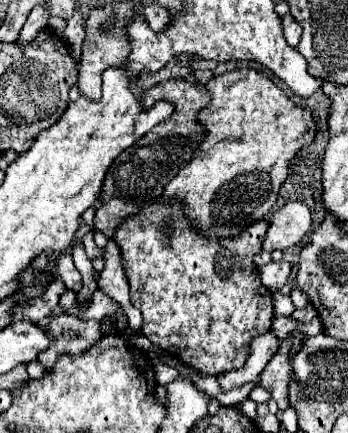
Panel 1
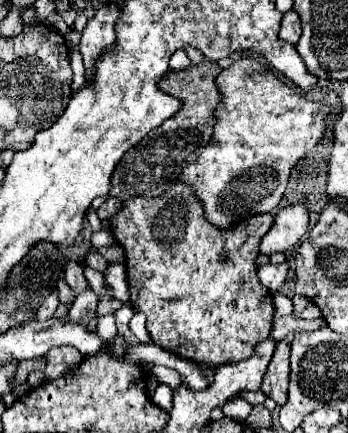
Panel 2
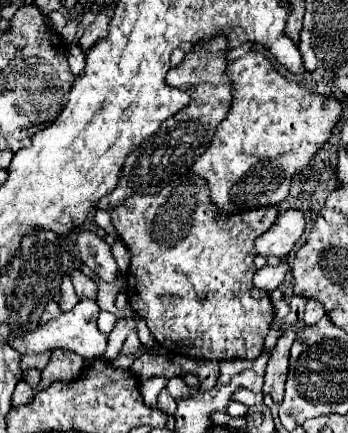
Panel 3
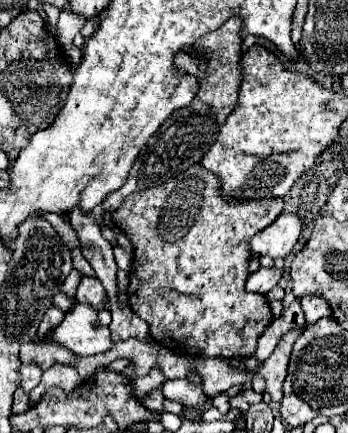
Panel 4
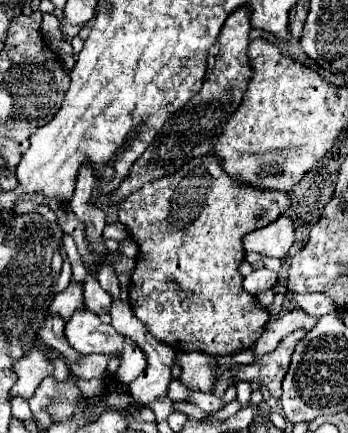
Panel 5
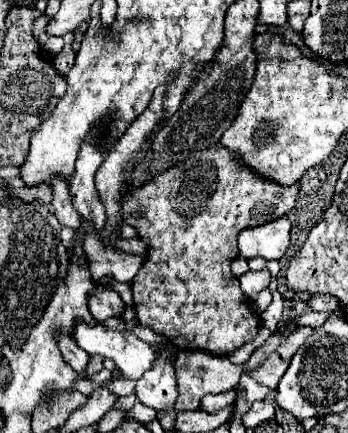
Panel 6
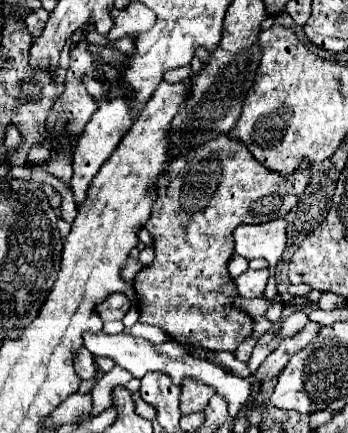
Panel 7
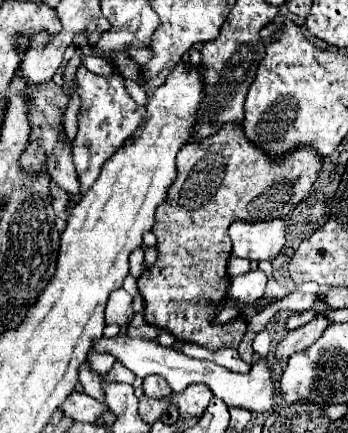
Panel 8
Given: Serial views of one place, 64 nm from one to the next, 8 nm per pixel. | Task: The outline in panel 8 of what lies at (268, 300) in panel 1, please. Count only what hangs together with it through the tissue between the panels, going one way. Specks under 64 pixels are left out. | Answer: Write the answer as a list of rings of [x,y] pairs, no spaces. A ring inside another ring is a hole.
[[[236,122],[224,124],[216,134],[200,142],[186,144],[176,156],[178,178],[168,192],[168,204],[162,204],[156,212],[156,230],[152,232],[158,238],[158,260],[138,278],[138,290],[146,306],[146,322],[172,332],[172,336],[180,342],[194,342],[208,350],[218,350],[222,346],[238,348],[246,332],[246,322],[238,318],[234,318],[226,326],[214,326],[210,322],[210,318],[222,308],[222,302],[226,300],[226,264],[232,252],[228,226],[232,220],[260,222],[268,218],[292,218],[294,212],[298,212],[300,202],[306,202],[312,196],[312,186],[322,172],[322,164],[324,156],[320,156],[310,146],[298,146],[284,154],[268,154],[256,144],[250,144],[242,130],[242,124]]]

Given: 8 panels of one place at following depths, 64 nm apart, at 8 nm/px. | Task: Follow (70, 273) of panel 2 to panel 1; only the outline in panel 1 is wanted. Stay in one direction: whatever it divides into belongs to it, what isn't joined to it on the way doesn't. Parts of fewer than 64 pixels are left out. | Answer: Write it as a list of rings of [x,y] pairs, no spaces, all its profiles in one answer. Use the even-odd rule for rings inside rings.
[[[70,254],[60,256],[58,268],[60,268],[60,278],[66,284],[66,288],[70,288],[74,292],[80,292],[80,288],[82,288],[82,274],[76,270]]]

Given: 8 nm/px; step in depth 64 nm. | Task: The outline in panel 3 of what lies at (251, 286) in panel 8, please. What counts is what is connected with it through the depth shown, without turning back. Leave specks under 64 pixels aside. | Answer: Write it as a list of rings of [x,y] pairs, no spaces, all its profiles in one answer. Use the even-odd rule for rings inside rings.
[[[278,264],[278,266],[262,266],[260,270],[256,270],[254,274],[254,286],[260,290],[274,290],[282,284],[284,274],[286,274],[288,266],[286,264]]]

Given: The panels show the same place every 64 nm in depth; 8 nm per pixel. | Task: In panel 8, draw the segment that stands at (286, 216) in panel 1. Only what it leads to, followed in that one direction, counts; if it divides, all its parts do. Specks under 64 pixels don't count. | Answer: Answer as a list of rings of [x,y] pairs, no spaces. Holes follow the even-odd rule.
[[[236,220],[230,224],[230,238],[232,238],[232,254],[246,260],[274,260],[284,246],[284,222],[282,220],[268,220],[268,222],[242,222]]]

